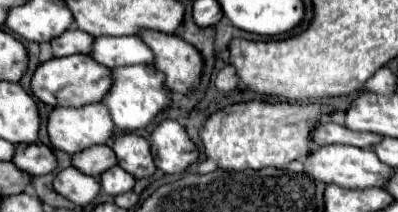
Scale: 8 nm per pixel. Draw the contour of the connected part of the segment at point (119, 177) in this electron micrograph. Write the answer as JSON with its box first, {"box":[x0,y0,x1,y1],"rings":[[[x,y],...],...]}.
{"box":[99,166,135,196],"rings":[[[113,166],[111,170],[105,170],[99,176],[99,182],[101,182],[101,190],[105,194],[117,196],[117,194],[123,194],[123,192],[129,192],[135,184],[135,178],[131,174],[127,174],[121,166]]]}

